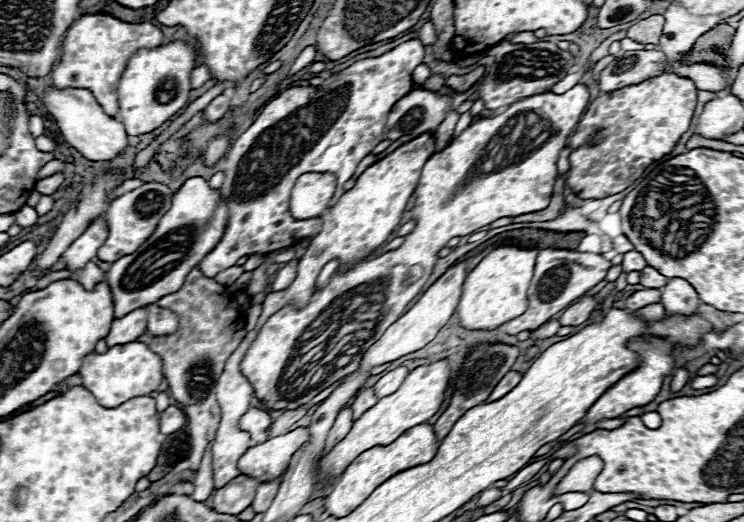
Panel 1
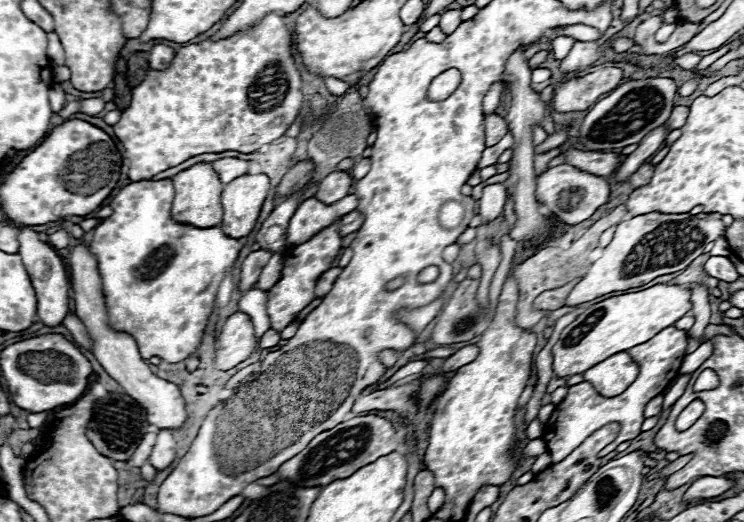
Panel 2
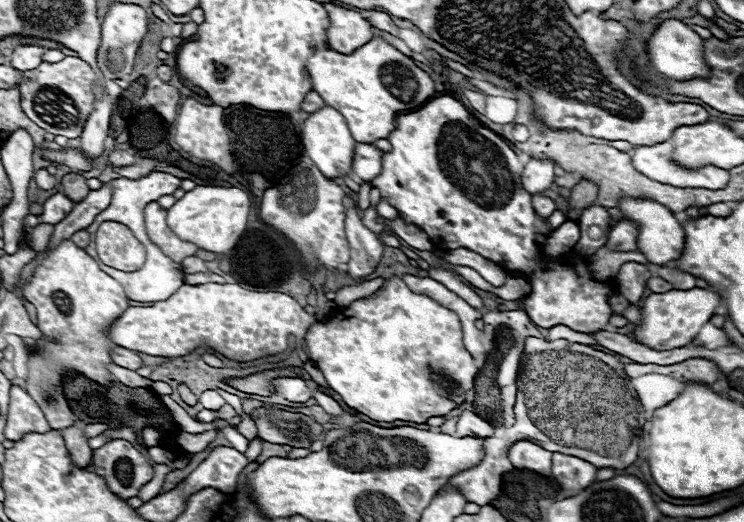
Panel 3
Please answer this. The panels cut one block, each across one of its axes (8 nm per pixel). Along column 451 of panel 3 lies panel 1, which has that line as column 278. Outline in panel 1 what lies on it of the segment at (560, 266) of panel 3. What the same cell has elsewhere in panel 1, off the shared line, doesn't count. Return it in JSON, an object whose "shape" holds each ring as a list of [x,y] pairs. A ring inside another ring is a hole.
{"shape":[[[408,40],[398,44],[386,54],[362,58],[354,62],[352,66],[344,68],[338,74],[332,74],[324,84],[320,86],[292,86],[284,92],[280,92],[274,100],[270,100],[262,110],[260,116],[252,122],[252,126],[240,134],[234,144],[230,146],[226,154],[226,178],[220,188],[222,196],[226,198],[226,204],[230,208],[230,220],[226,226],[226,232],[222,240],[216,244],[216,248],[198,264],[198,268],[206,276],[216,276],[220,270],[230,268],[236,264],[238,258],[250,256],[250,254],[268,254],[280,248],[288,248],[296,244],[304,236],[316,236],[322,228],[322,218],[306,218],[296,220],[290,214],[290,190],[296,184],[298,176],[304,172],[332,172],[338,178],[338,188],[334,196],[330,198],[330,204],[334,204],[344,188],[342,184],[352,178],[358,162],[372,152],[372,148],[384,140],[384,124],[388,118],[388,112],[392,106],[406,96],[412,88],[412,72],[414,68],[424,60],[424,44],[420,40]]]}

